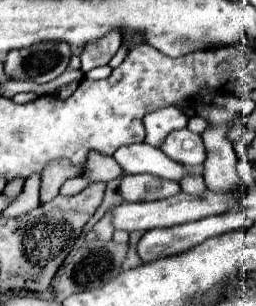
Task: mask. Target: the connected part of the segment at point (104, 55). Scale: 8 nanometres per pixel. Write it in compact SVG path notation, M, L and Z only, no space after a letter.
M113 30L113 34L107 34L105 38L89 44L87 48L83 48L83 54L81 54L81 62L83 62L81 70L87 74L89 70L93 70L97 66L109 64L109 60L115 56L119 46L121 46L121 36L117 34L117 30Z

